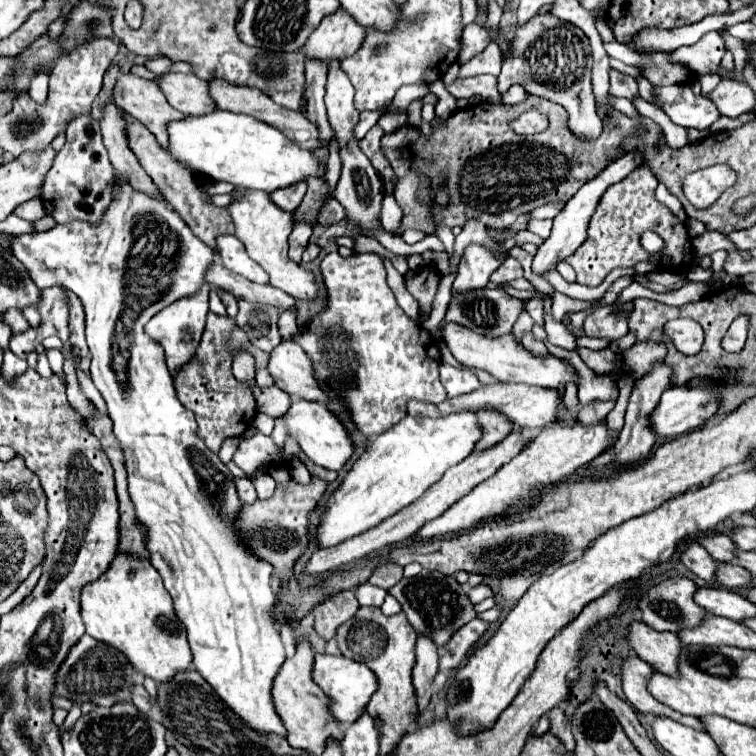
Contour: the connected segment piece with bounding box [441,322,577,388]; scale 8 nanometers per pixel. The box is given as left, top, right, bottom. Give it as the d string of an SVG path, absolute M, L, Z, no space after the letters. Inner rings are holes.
M449 322L443 326L443 342L451 350L451 354L465 366L481 368L489 372L491 376L499 378L501 382L523 382L523 384L535 384L543 388L559 388L565 386L567 382L575 380L577 382L577 372L573 366L565 366L559 358L537 358L523 346L515 344L513 334L501 336L501 338L487 338L487 336L477 336L469 328Z

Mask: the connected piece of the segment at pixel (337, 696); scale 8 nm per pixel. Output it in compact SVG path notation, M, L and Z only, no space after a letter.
M315 654L313 664L313 682L329 696L329 712L335 720L351 724L351 720L357 720L357 714L361 714L361 708L367 706L369 696L377 690L377 678L373 672L361 664L353 662L345 656L329 656L329 654Z

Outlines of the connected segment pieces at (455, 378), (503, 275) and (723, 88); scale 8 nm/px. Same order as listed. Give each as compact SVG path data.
M441 364L439 372L441 372L441 384L445 386L449 400L461 394L469 394L481 386L471 370L457 370L449 364Z
M507 258L493 274L491 274L491 282L493 284L503 284L503 282L511 282L515 278L521 278L523 276L523 268L521 264L515 260L515 258Z
M721 78L719 86L709 94L709 98L717 104L717 108L721 108L721 114L729 118L755 110L755 92L745 80Z

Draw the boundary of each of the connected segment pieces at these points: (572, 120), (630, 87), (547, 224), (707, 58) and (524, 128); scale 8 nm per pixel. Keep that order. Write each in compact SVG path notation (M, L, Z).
M549 14L533 16L525 26L517 26L513 34L513 54L503 62L497 78L499 92L505 94L511 84L521 84L533 96L541 96L561 104L569 114L569 128L577 140L595 142L603 124L595 112L595 98L591 92L593 54L589 38L575 24L563 22Z
M611 70L611 86L609 94L615 98L627 98L627 100L637 100L639 98L639 86L633 76L621 74L617 70Z
M531 218L529 222L527 222L527 230L529 232L533 232L533 234L537 234L537 236L541 236L543 240L549 236L549 232L551 232L551 220L537 220L537 218Z
M709 32L693 46L681 46L669 52L673 62L681 62L693 76L703 76L707 72L719 70L719 62L725 54L723 38L717 32Z
M527 112L513 120L513 130L517 134L537 134L547 130L547 122L543 122L543 116L539 112Z

